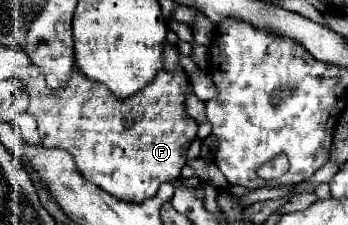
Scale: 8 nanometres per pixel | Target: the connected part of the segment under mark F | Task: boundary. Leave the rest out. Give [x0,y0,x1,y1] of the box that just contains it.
[23,44,197,202]

